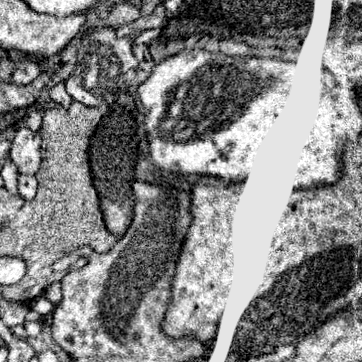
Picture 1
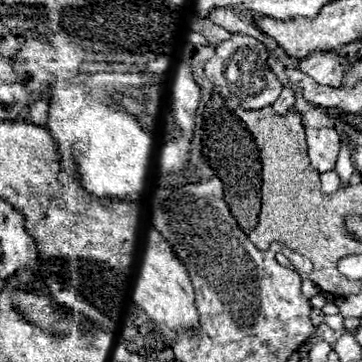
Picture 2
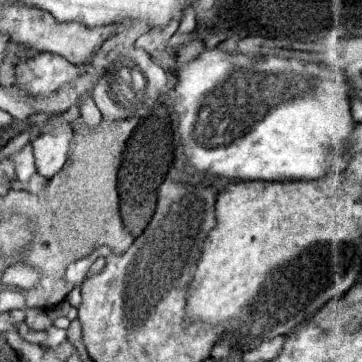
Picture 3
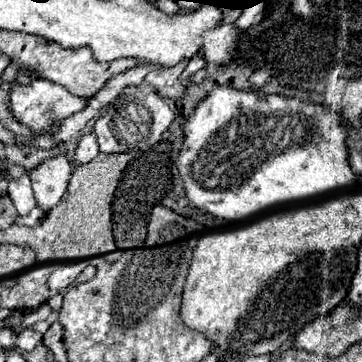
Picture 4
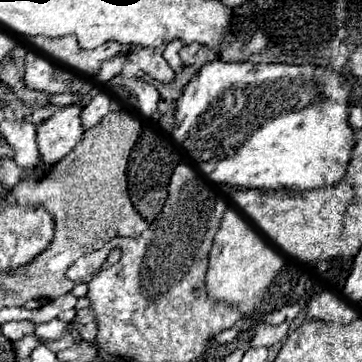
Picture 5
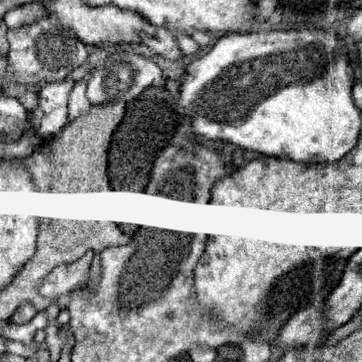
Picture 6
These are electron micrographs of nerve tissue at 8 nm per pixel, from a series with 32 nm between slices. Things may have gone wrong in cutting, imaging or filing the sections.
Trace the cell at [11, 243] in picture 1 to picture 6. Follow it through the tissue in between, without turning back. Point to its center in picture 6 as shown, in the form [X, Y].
[72, 176]

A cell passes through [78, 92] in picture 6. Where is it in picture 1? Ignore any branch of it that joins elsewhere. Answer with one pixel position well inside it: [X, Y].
[58, 94]

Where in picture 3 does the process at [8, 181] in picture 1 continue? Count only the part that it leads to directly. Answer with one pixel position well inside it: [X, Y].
[24, 160]

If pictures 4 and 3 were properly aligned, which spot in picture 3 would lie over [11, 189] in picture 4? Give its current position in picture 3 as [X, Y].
[12, 156]

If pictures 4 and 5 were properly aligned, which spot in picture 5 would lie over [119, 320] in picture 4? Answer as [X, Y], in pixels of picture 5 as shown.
[143, 299]

